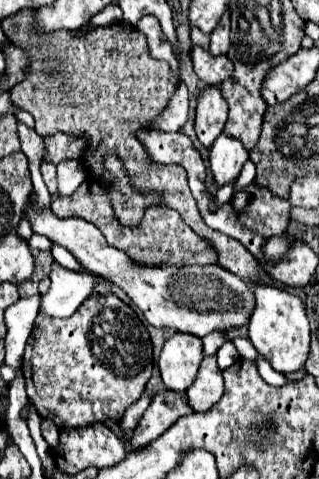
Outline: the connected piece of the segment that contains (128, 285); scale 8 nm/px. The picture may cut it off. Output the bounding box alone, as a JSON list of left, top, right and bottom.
[27,204,255,338]

